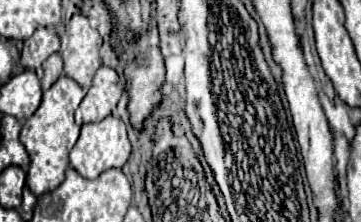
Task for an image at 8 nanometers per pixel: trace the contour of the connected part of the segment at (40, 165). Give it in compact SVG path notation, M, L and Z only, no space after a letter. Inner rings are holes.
M63 75L51 89L43 91L43 99L39 109L25 121L21 129L21 143L25 145L31 165L27 171L27 187L35 195L43 195L55 187L59 187L65 179L65 169L69 167L69 153L79 137L79 127L75 125L73 113L79 107L81 99L85 97L85 91L79 83L75 83L71 77Z

